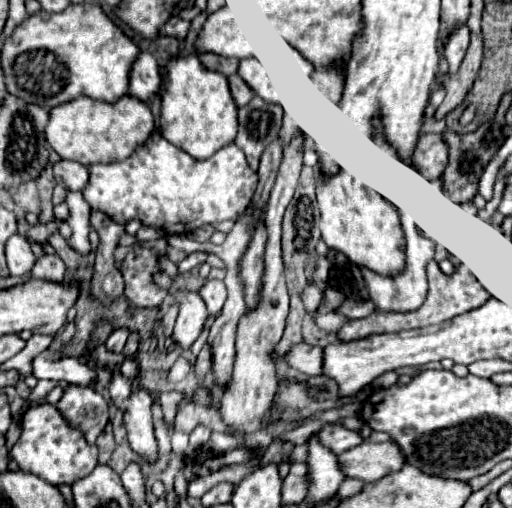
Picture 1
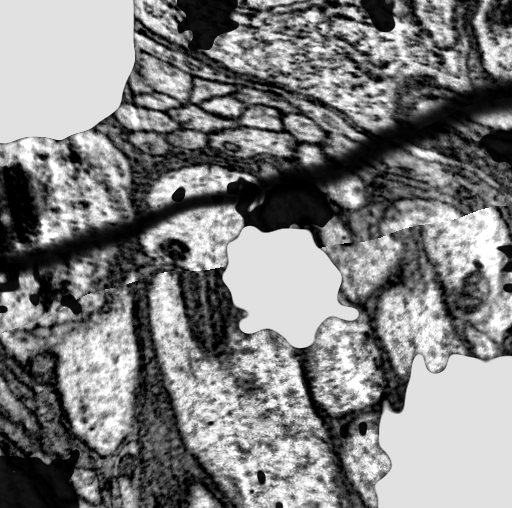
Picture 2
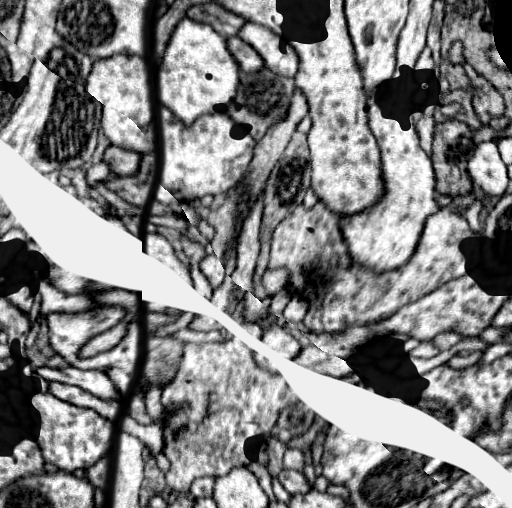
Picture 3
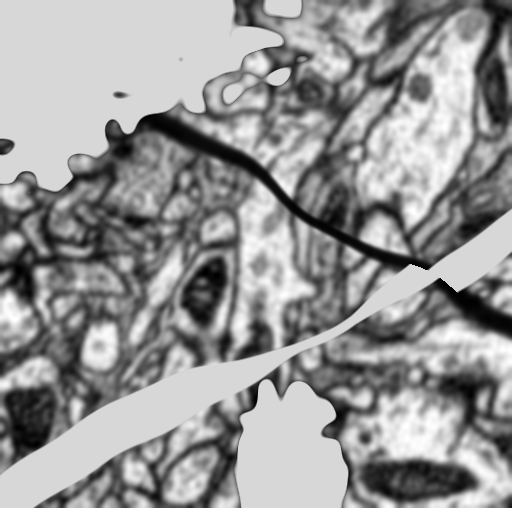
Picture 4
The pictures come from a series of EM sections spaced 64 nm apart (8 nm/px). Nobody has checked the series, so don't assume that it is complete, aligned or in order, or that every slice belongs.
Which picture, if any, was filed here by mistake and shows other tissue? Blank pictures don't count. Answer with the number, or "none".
2

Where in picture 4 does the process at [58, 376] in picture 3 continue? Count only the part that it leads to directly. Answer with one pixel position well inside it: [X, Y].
[16, 197]

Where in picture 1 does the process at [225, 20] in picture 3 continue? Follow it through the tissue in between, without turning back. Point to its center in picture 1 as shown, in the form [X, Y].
[225, 66]

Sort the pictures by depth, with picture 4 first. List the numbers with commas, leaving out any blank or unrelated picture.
4, 1, 3

